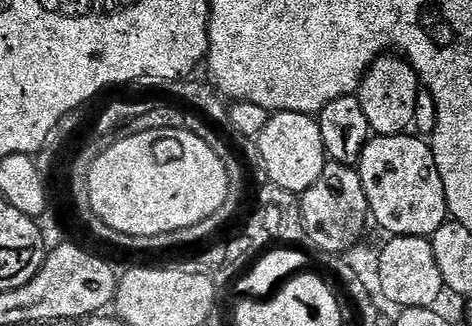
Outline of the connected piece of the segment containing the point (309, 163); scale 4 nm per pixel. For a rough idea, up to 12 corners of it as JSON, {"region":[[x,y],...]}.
{"region":[[273,112],[256,146],[271,184],[301,196],[328,162],[314,115]]}

